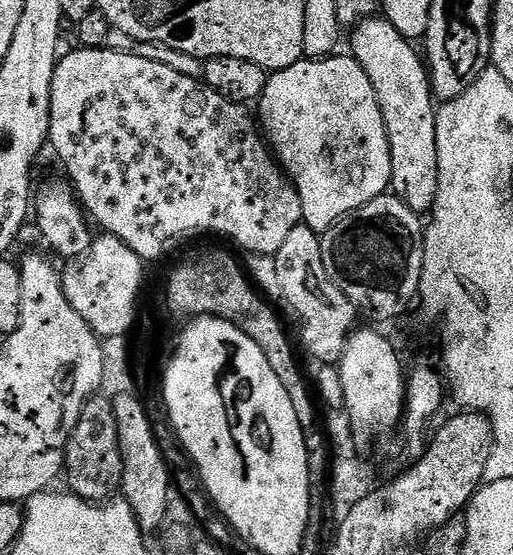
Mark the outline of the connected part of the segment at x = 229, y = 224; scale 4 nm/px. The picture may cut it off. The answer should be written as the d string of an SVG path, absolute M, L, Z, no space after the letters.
M84 47L76 50L69 52L68 55L66 52L55 64L51 90L49 147L50 150L53 149L59 154L59 159L67 170L66 178L74 187L84 212L96 224L99 222L106 234L117 237L144 261L161 258L166 251L174 249L178 239L183 239L186 235L195 235L198 231L228 235L237 246L244 247L255 255L275 256L277 249L281 249L285 237L289 237L289 232L298 223L303 222L301 197L297 193L295 184L287 178L283 168L279 166L274 154L262 142L255 143L254 131L257 131L257 123L252 112L250 115L247 112L250 110L244 104L229 101L220 91L215 91L202 79L185 77L185 73L177 73L174 69L169 69L169 65L160 65L158 61L145 61L145 57L133 57L124 51L112 51L102 47Z

